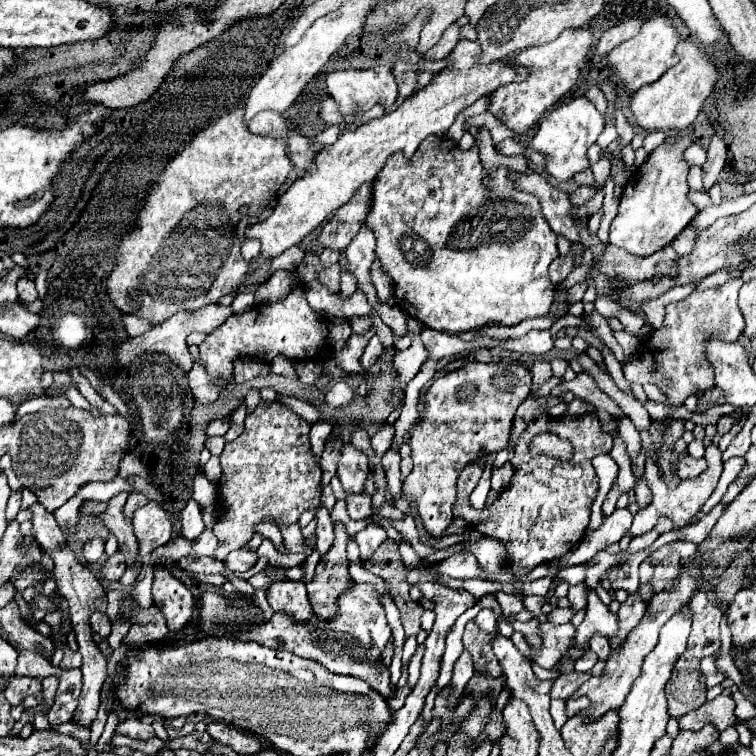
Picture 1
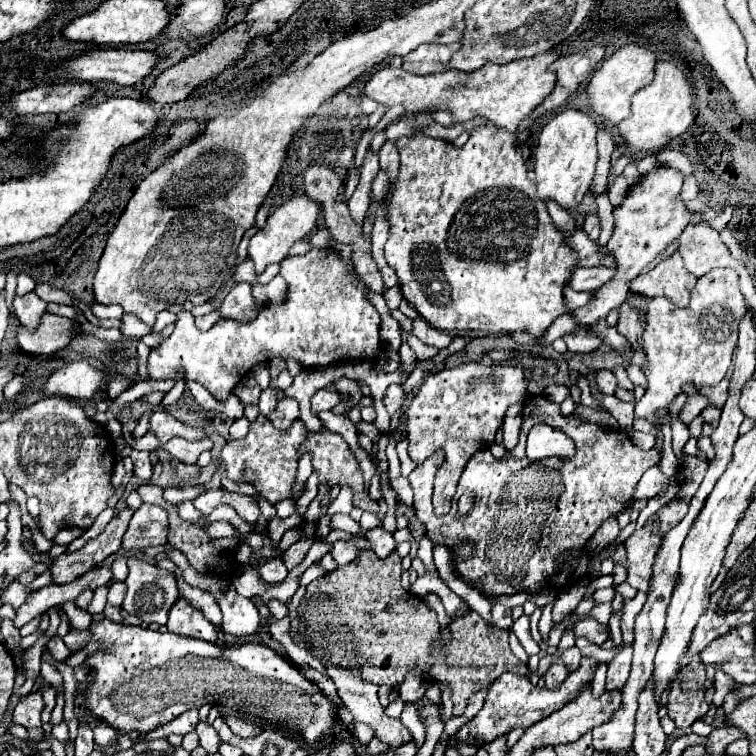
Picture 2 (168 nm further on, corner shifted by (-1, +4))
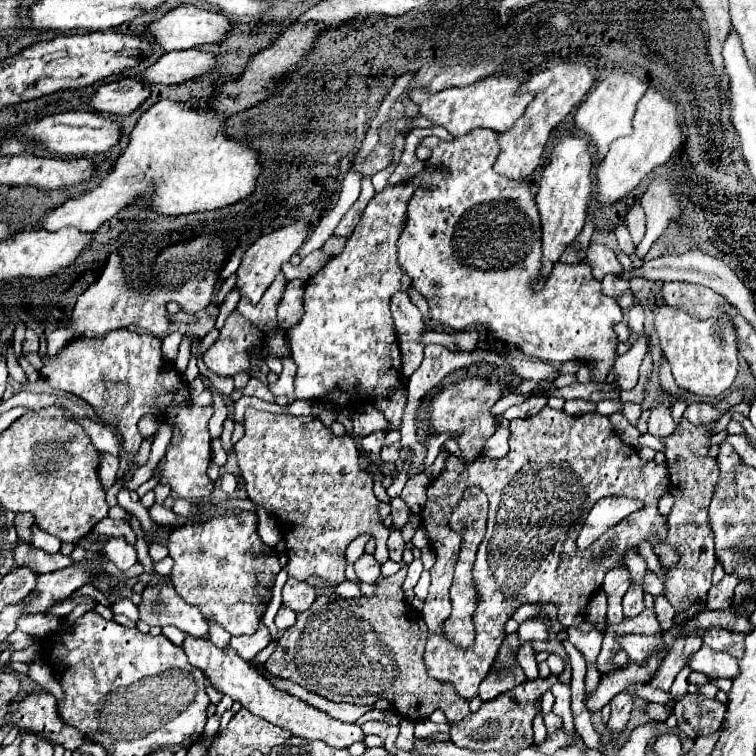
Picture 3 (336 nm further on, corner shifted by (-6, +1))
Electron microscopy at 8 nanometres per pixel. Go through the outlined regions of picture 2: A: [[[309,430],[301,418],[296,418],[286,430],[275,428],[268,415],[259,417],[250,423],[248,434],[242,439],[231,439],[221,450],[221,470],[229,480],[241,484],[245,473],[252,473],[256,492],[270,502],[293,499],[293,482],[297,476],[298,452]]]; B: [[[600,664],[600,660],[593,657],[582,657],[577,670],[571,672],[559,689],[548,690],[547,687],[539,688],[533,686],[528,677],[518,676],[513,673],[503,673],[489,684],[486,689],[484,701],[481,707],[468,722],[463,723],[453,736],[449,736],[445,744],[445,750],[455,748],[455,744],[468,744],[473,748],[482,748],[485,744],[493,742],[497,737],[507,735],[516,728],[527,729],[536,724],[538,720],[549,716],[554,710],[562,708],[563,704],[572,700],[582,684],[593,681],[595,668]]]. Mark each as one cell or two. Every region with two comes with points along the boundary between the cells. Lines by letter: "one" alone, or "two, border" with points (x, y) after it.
A: one
B: one

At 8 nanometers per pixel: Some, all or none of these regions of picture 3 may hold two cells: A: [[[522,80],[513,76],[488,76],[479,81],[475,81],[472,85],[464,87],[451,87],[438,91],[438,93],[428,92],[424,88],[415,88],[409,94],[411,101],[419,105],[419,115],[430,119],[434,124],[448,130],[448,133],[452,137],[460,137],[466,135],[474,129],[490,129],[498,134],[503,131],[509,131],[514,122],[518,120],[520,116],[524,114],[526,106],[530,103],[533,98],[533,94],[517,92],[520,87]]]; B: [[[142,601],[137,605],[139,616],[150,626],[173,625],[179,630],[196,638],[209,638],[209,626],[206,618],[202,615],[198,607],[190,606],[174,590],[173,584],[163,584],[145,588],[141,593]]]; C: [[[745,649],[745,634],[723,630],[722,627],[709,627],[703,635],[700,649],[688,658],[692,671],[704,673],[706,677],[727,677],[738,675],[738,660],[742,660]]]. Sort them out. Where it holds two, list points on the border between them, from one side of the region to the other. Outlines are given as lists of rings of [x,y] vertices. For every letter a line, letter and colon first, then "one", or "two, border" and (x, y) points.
A: one
B: one
C: two, border (703, 644), (705, 643), (711, 648), (731, 654), (737, 660)

